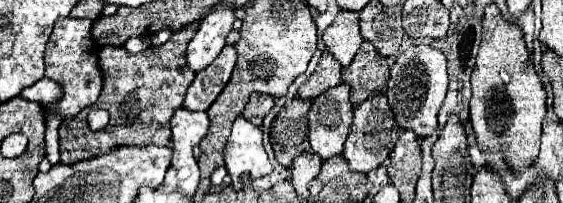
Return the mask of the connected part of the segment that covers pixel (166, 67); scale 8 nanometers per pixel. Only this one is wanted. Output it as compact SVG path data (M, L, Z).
M198 22L188 24L180 32L172 34L162 46L146 48L144 52L130 54L126 48L104 46L100 50L102 92L92 110L104 108L110 112L110 122L104 130L92 132L86 126L86 114L80 112L68 118L60 126L60 156L62 164L76 164L94 156L102 156L120 146L168 146L170 144L170 118L186 96L188 86L194 80L194 72L186 66L186 46L196 34Z

